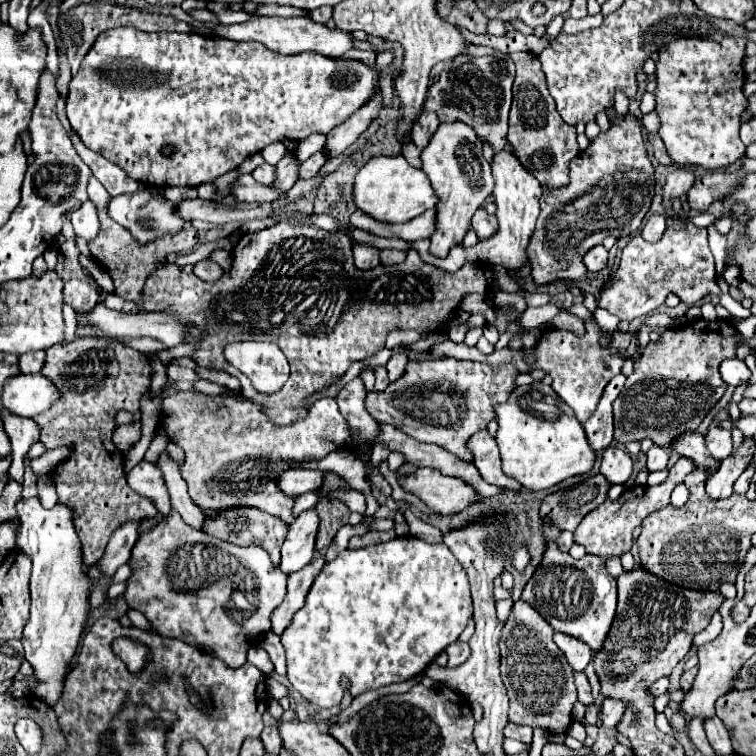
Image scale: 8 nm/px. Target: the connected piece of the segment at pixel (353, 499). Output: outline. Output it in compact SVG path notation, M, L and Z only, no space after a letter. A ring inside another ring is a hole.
M349 490L349 492L343 492L343 494L339 494L339 496L341 496L341 500L345 500L345 504L349 506L351 512L359 512L359 514L365 512L367 502L365 502L365 494L363 494L363 492Z

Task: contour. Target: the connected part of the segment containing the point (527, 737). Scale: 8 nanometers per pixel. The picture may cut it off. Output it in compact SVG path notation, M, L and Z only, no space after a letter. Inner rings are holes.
M511 722L505 726L505 736L507 738L515 738L515 740L521 740L521 742L531 742L531 734L533 734L533 730L525 728L525 726L517 726L517 724L511 724Z

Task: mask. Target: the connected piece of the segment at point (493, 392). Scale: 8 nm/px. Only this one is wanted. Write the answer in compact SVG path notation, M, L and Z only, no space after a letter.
M451 358L417 360L409 362L405 376L389 384L385 392L369 392L365 406L381 424L393 424L415 440L439 444L461 460L471 460L473 456L469 456L465 440L495 418L493 404L509 398L509 392L515 388L515 376L517 368L509 368L509 364L493 368L481 362Z

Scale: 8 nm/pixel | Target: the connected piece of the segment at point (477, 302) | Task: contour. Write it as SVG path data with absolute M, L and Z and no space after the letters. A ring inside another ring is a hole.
M469 296L469 300L465 300L465 304L461 304L461 310L471 312L471 314L483 314L487 316L487 322L495 322L495 312L493 308L487 304L487 298L483 296Z

